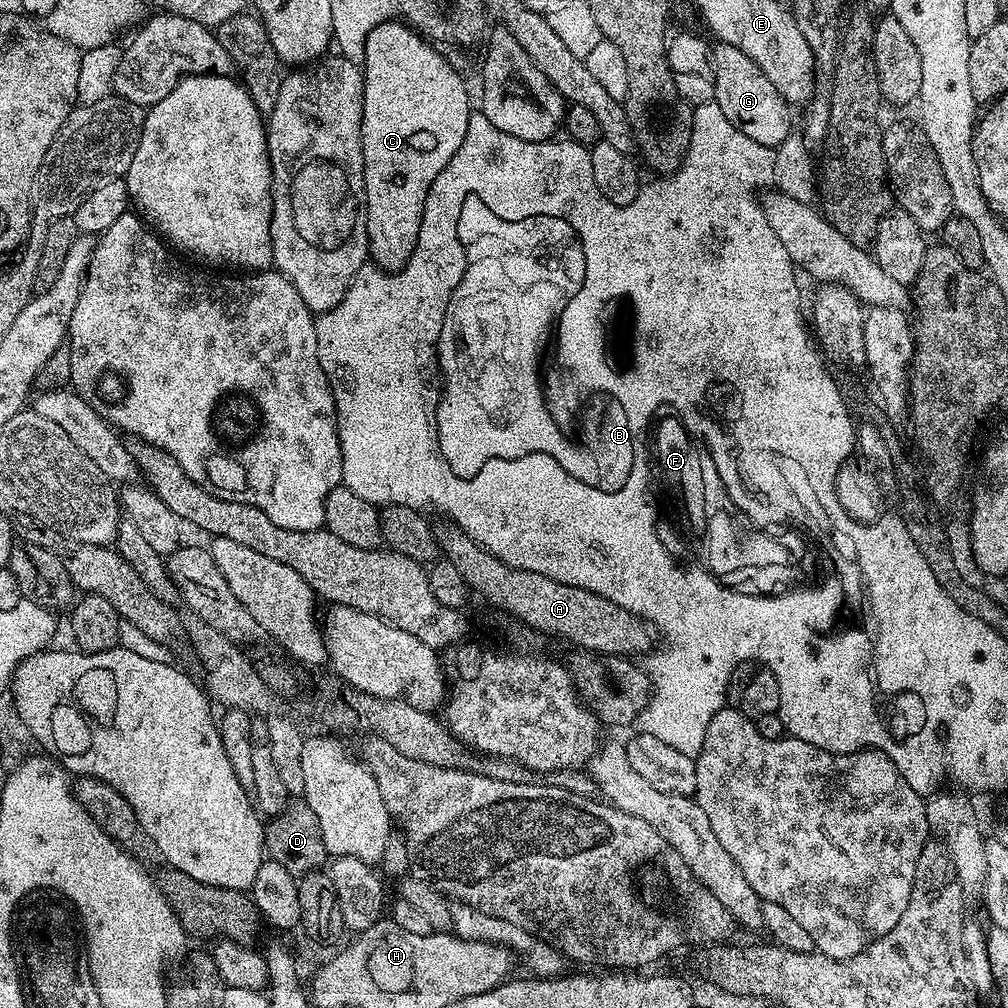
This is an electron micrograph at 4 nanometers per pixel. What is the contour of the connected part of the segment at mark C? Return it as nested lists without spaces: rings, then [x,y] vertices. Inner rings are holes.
[[[395,19],[388,20],[385,24],[380,24],[374,30],[370,30],[370,34],[366,38],[364,43],[364,63],[362,65],[362,71],[364,74],[364,101],[362,102],[362,154],[364,155],[364,205],[366,206],[366,226],[368,227],[368,254],[371,263],[375,264],[377,268],[383,268],[385,272],[398,272],[401,268],[406,266],[406,262],[410,258],[410,254],[414,254],[414,246],[418,242],[418,230],[422,226],[422,214],[424,213],[424,207],[426,206],[426,198],[428,197],[428,191],[430,186],[434,182],[434,178],[438,178],[438,174],[442,172],[446,166],[446,162],[450,162],[450,158],[454,156],[458,150],[458,146],[462,146],[462,138],[466,138],[466,130],[468,129],[468,117],[470,115],[470,107],[468,108],[468,88],[464,85],[462,77],[456,73],[456,68],[443,56],[439,47],[433,46],[429,41],[425,40],[415,28],[409,26],[407,23],[399,22],[396,24]]]

